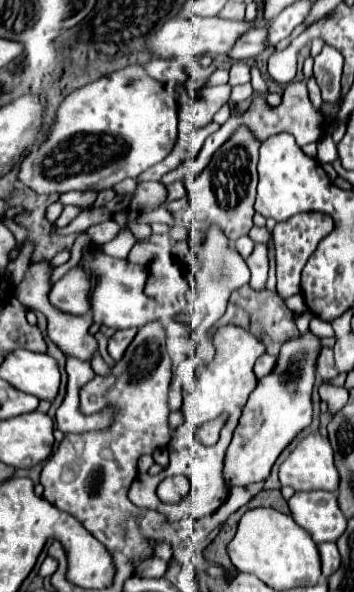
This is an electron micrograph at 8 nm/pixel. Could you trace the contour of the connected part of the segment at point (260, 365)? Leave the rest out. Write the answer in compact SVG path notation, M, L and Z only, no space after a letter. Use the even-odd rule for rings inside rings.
M263 354L260 358L258 358L258 360L256 360L254 365L254 373L258 379L268 375L273 370L276 364L276 359L276 356Z

